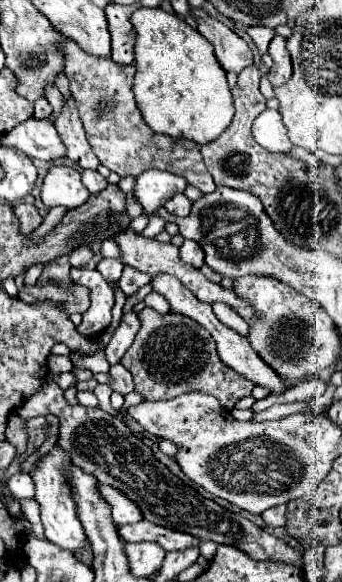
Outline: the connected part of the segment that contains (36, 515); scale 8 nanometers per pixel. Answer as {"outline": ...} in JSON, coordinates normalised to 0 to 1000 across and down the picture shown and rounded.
{"outline":[[[61,857],[56,859],[56,864],[61,868],[61,880],[82,890],[96,904],[91,916],[108,923],[120,923],[120,926],[132,926],[129,907],[123,907],[117,875],[114,868],[108,868],[108,861],[102,861],[102,857],[91,857],[91,861]]]}

